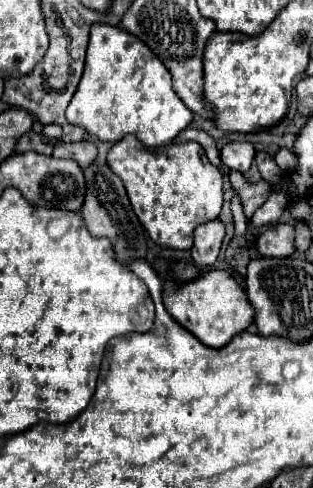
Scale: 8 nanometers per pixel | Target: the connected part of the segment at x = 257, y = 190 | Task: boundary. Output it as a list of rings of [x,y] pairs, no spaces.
[[[230,172],[230,182],[232,186],[236,188],[238,196],[242,198],[242,204],[244,204],[244,212],[246,216],[250,218],[264,202],[266,198],[270,196],[272,192],[272,186],[264,180],[260,180],[258,184],[250,184],[242,172]]]

